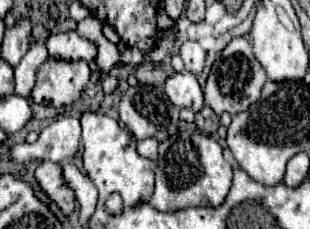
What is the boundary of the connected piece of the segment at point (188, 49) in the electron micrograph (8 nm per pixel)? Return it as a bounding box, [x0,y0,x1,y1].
[180,40,206,74]

